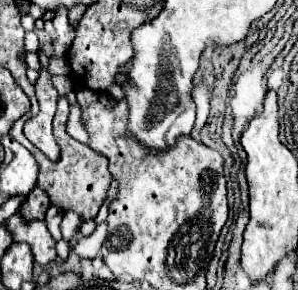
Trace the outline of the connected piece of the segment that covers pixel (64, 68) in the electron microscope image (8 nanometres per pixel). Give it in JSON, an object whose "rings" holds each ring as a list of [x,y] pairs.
{"rings":[[[52,57],[48,65],[48,71],[53,75],[69,75],[71,68],[66,57]]]}

